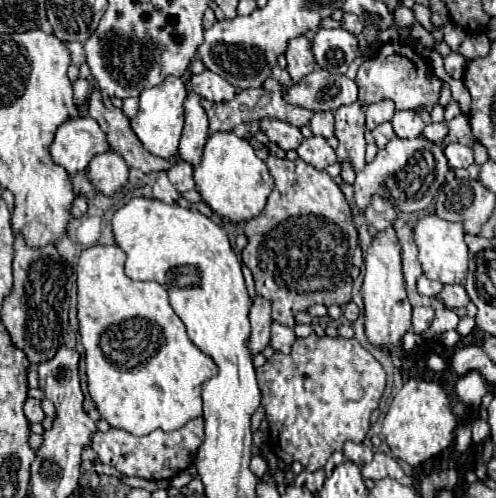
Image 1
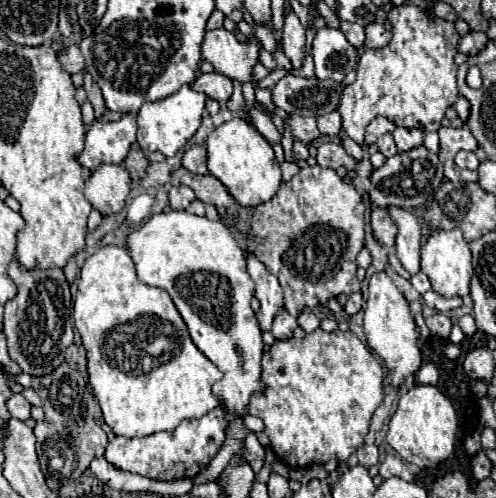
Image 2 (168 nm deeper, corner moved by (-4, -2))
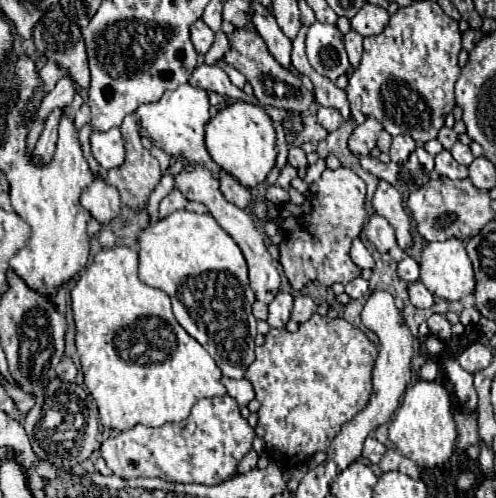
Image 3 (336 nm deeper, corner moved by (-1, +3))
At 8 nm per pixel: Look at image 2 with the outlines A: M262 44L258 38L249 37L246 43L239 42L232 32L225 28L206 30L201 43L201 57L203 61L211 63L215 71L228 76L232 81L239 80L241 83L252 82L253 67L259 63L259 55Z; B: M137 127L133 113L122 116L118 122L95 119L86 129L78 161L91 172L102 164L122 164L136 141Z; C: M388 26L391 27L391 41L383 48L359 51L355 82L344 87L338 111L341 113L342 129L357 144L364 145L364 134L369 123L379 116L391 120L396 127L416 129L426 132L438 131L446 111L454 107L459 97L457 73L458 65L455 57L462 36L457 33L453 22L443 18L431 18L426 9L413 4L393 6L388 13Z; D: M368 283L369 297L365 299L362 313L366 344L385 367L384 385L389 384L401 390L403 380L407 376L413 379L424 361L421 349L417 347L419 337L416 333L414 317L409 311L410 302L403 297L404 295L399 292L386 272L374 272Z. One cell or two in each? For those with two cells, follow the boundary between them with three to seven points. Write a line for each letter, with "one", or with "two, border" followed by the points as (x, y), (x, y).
A: one
B: one
C: one
D: one

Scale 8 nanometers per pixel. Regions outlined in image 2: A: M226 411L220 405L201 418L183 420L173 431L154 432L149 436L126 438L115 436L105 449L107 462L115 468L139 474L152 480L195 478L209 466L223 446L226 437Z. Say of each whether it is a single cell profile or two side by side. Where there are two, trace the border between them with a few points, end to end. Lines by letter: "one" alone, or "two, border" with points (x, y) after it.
A: one

